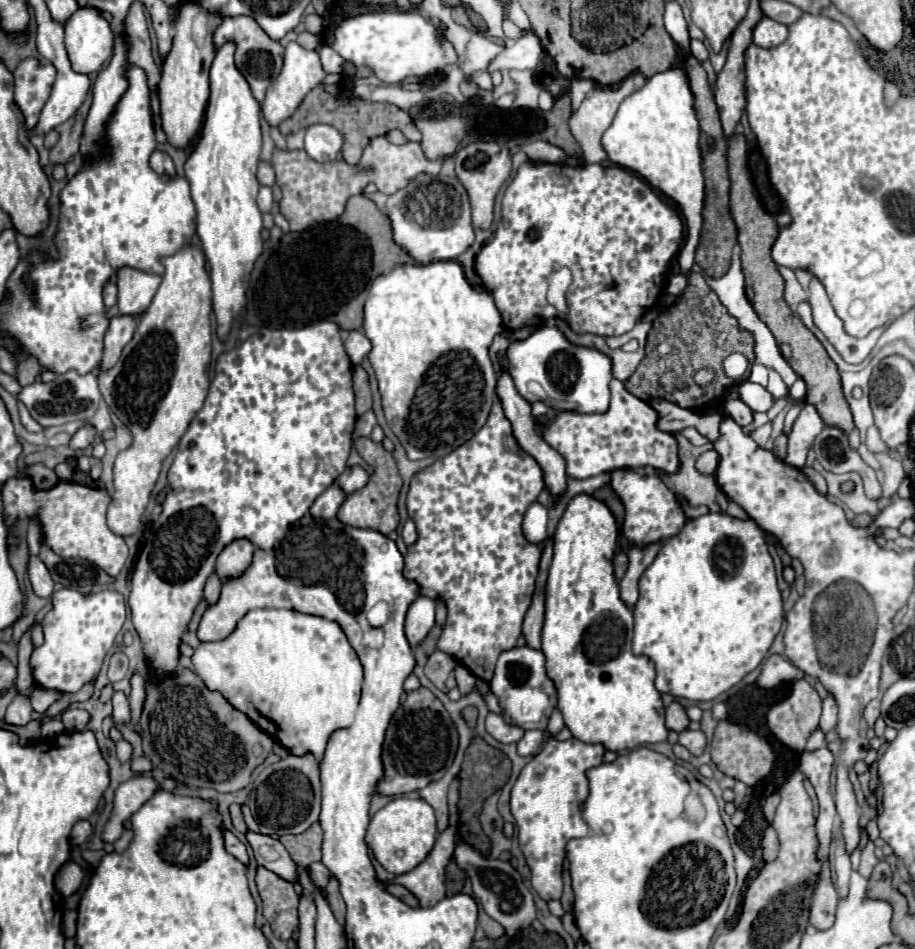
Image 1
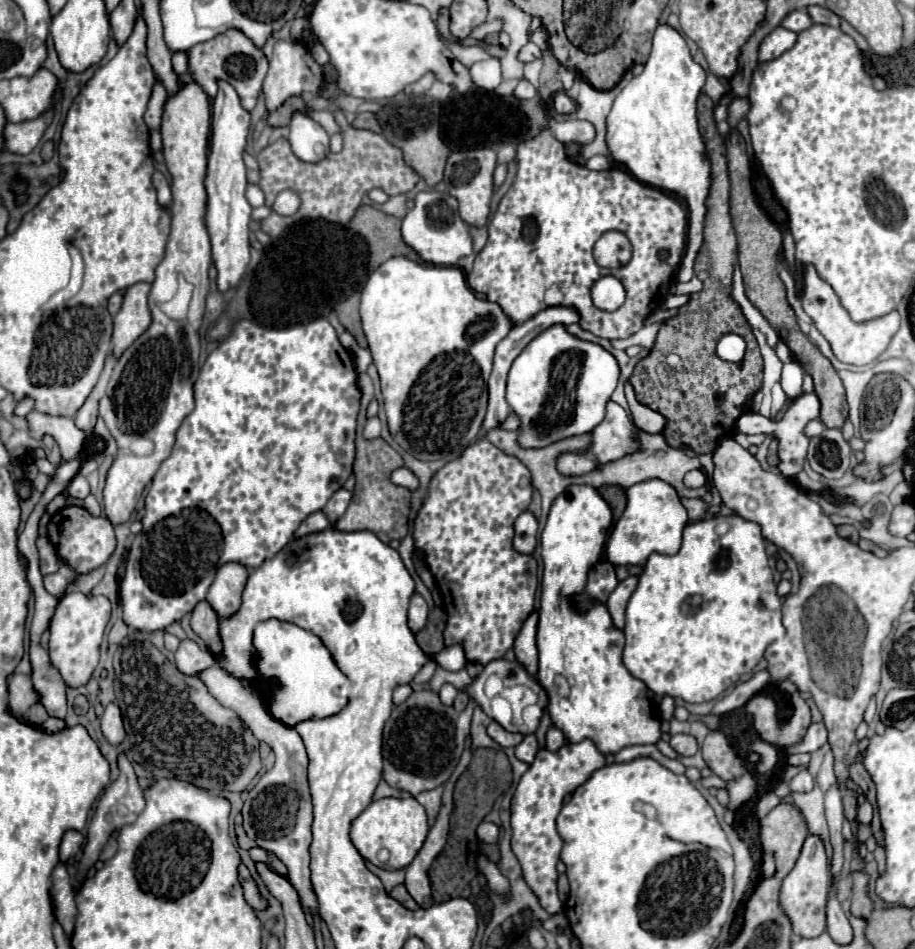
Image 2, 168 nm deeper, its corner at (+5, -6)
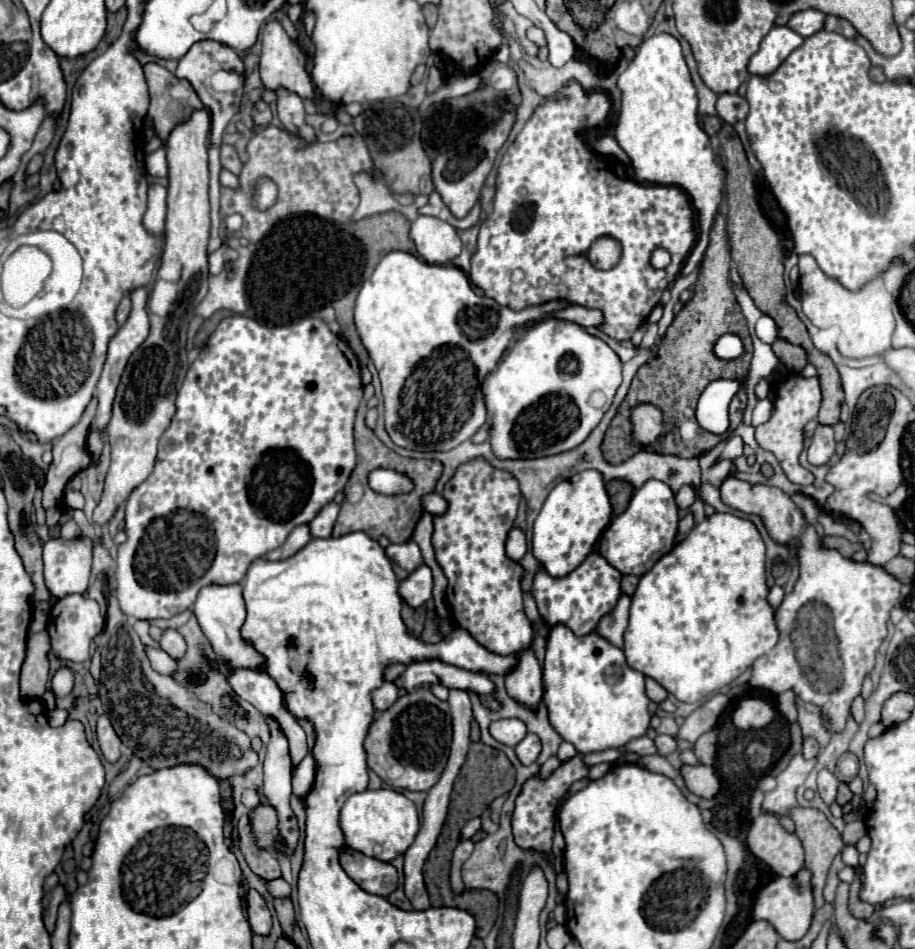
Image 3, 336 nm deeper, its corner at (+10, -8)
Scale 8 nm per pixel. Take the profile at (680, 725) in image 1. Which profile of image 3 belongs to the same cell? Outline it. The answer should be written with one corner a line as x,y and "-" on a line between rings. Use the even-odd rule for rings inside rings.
646,677
646,695
648,695
654,703
660,703
660,701
664,701
664,699
668,697
666,689
664,689
660,683
656,683
652,677

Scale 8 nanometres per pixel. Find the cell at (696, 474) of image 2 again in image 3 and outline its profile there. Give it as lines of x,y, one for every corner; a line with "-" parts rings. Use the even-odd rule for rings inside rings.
682,487
676,495
676,503
680,509
688,509
694,503
694,499
696,499
696,493
692,487

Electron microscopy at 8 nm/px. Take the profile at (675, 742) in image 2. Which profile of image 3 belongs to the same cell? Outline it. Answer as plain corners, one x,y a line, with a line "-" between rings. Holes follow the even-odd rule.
656,735
654,745
656,745
656,749
658,749
658,755
660,755
660,757
666,757
666,755
670,755
672,751
676,751
676,749
678,749
676,739
674,739
674,737
670,737
670,735

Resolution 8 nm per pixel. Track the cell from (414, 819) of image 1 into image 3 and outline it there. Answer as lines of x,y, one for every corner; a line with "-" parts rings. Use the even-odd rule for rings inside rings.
366,789
362,793
354,793
340,811
340,827
346,839
346,845
362,851
368,857
376,857
382,861
392,861
412,845
420,821
418,811
410,799
394,789

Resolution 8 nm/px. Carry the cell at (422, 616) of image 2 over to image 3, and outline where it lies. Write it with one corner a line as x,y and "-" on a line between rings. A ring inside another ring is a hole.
422,563
404,581
400,581
398,593
410,607
420,607
424,605
424,601
432,598
432,587
432,571
426,563

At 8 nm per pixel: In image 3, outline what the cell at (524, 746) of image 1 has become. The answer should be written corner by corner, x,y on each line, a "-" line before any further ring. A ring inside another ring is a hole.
528,733
528,735
516,745
516,755
518,755
518,759
520,759
522,765
532,765
532,763
538,759
540,749
542,749
542,747
540,747
538,735

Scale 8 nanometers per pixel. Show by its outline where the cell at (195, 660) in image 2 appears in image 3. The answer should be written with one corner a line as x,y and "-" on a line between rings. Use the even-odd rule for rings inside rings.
166,629
162,631
162,637
160,637
160,649
164,649
172,659
180,659
186,651
186,643
178,631

